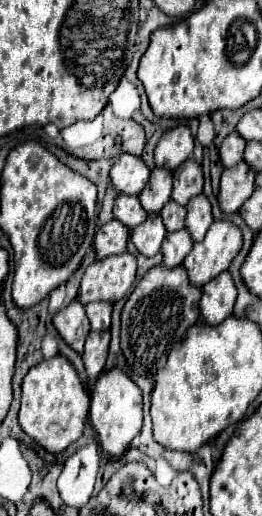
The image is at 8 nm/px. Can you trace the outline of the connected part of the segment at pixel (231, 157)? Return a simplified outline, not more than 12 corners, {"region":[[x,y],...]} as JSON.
{"region":[[230,133],[220,145],[220,161],[234,167],[244,161],[246,141]]}

